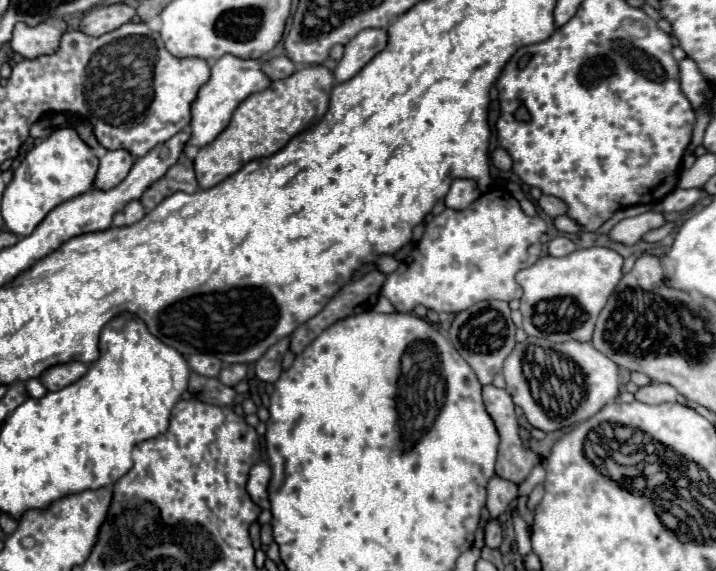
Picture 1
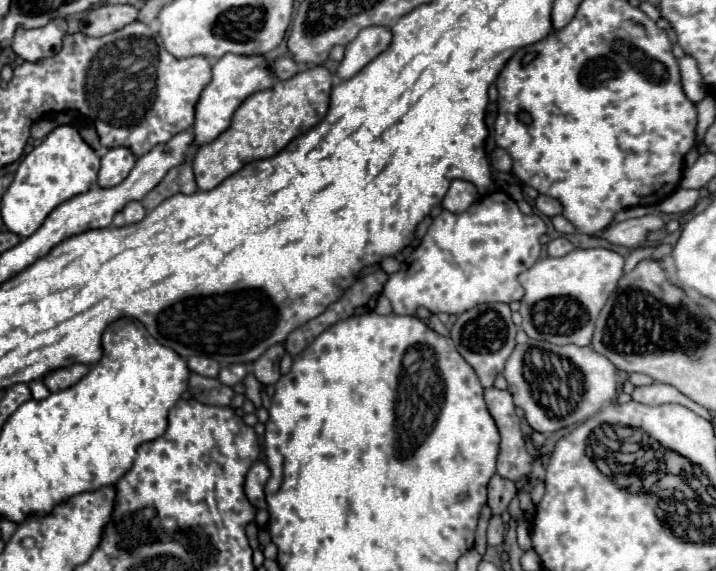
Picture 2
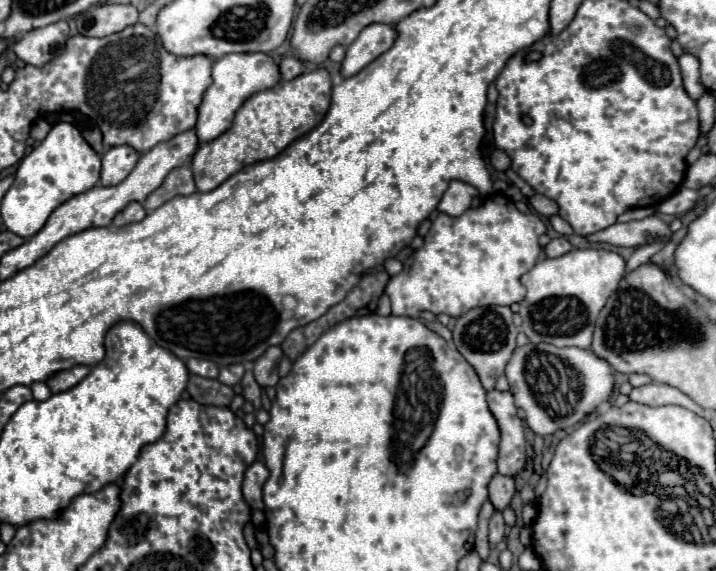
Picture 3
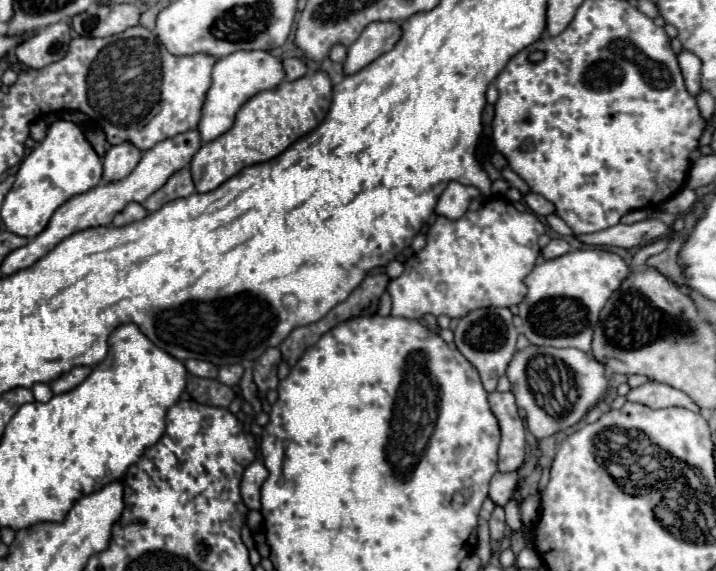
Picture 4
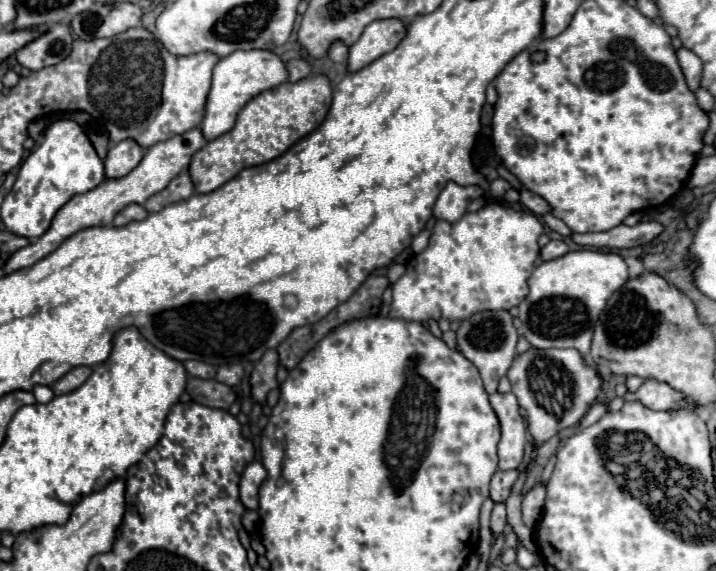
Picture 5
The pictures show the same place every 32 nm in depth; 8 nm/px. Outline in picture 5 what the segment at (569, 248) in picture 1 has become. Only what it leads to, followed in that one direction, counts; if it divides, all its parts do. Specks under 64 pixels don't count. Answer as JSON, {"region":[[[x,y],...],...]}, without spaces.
{"region":[[[550,240],[542,250],[540,250],[540,258],[542,260],[554,260],[560,258],[568,252],[568,244],[564,240]]]}

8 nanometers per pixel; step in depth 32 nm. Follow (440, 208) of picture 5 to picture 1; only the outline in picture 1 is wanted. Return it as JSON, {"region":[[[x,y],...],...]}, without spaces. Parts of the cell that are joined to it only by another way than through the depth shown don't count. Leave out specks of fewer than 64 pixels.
{"region":[[[456,178],[446,194],[446,206],[448,208],[468,208],[468,204],[476,200],[476,196],[480,196],[480,190],[474,180]]]}

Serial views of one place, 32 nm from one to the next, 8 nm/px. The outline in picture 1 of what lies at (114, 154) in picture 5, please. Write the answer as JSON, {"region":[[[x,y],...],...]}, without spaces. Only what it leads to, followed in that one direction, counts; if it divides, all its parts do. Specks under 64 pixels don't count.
{"region":[[[108,150],[100,158],[100,166],[98,166],[98,172],[94,178],[94,186],[98,190],[114,188],[116,184],[120,184],[124,180],[124,176],[128,176],[132,164],[134,164],[134,160],[132,160],[132,156],[128,156],[128,152]]]}

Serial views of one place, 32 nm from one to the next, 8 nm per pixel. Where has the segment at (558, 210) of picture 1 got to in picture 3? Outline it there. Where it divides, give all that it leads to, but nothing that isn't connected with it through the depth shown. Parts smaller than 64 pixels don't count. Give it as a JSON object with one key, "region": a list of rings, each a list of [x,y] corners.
{"region":[[[536,194],[534,198],[530,198],[530,206],[538,214],[542,214],[542,216],[554,216],[554,214],[558,214],[558,204],[554,200],[542,196],[542,194]]]}

